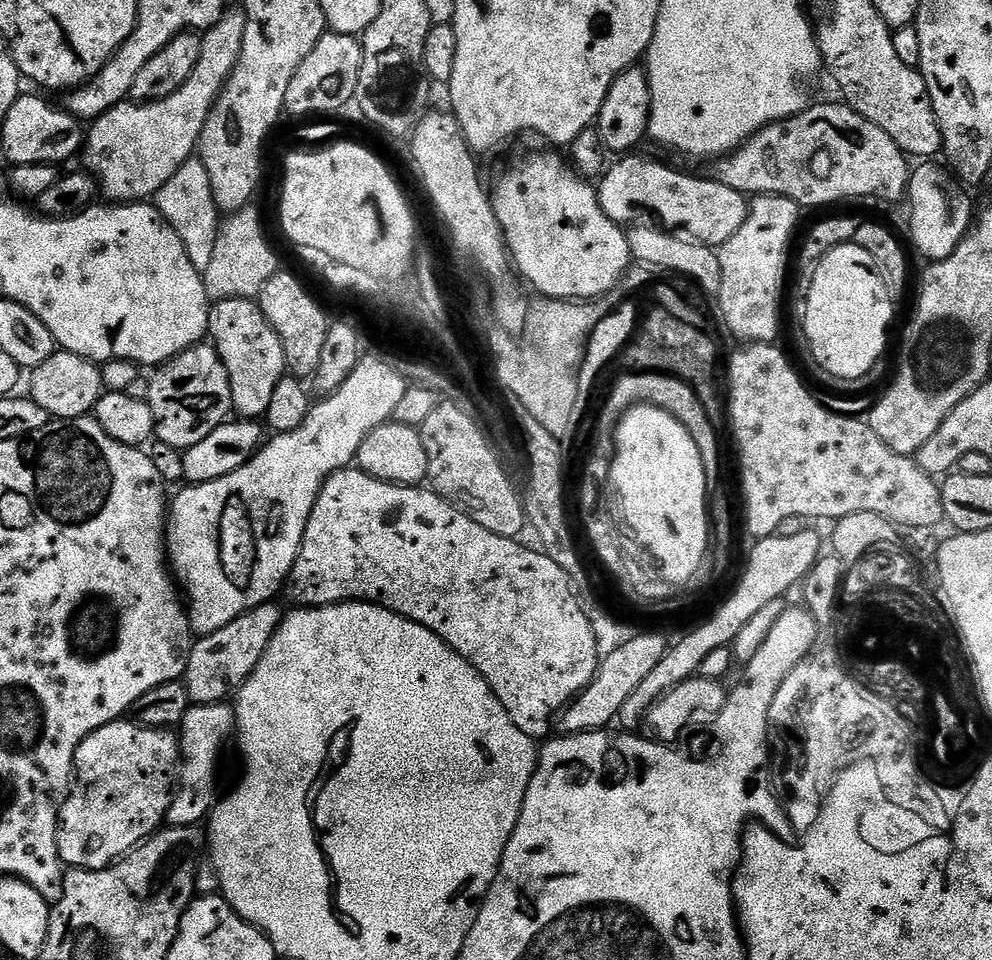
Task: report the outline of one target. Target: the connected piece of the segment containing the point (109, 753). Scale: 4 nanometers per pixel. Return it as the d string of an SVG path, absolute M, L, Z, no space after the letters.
M121 718L90 733L78 746L68 794L60 807L56 841L61 861L69 869L85 868L97 872L124 859L132 849L144 843L167 821L168 808L174 795L172 775L177 775L179 763L180 741L175 731L143 728Z

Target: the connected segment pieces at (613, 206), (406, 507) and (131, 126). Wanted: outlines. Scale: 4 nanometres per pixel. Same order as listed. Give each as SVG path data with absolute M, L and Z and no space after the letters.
M628 154L617 159L620 161L613 168L611 165L598 180L600 205L606 218L615 224L635 225L645 208L661 220L659 223L665 229L683 234L697 244L706 244L716 250L728 241L730 234L738 231L742 222L746 222L750 204L745 193L730 190L730 186L711 178L703 180L700 176L675 172L656 160L643 160L636 155L640 154Z
M349 466L336 472L325 482L324 488L314 502L314 510L308 519L308 525L302 538L302 546L298 558L294 562L292 572L286 581L286 593L293 600L293 605L322 608L326 604L343 604L345 602L363 602L365 604L380 604L400 616L410 618L422 626L426 626L444 644L449 644L454 651L490 686L490 690L502 702L506 714L510 714L510 722L522 730L522 734L533 738L544 738L554 728L554 717L568 707L576 699L582 689L594 678L602 657L595 642L595 634L586 613L582 612L574 594L571 593L573 581L550 557L543 551L527 548L519 544L519 539L510 536L499 536L474 522L466 514L462 514L453 504L448 504L436 492L424 486L405 486L403 484L388 484L385 480L375 480L370 474L361 472L359 467Z
M229 7L228 11L222 14L222 18L218 18L216 25L203 33L200 41L200 53L198 54L198 66L194 66L194 74L190 74L190 78L178 90L174 90L174 94L170 94L161 100L152 100L149 104L138 104L135 100L129 98L125 100L123 104L115 104L110 110L106 110L106 114L102 114L96 120L91 121L82 145L82 157L84 156L82 168L89 176L93 176L93 178L98 181L99 195L103 197L105 201L115 202L116 204L134 204L137 202L151 201L153 197L155 197L156 192L162 190L162 186L166 186L166 182L170 182L170 178L174 178L174 174L178 174L180 167L184 165L187 160L193 159L194 153L200 147L200 135L206 126L206 118L210 114L214 102L219 98L221 90L226 86L226 82L230 78L230 74L242 54L242 38L246 38L246 14L244 13L243 7Z

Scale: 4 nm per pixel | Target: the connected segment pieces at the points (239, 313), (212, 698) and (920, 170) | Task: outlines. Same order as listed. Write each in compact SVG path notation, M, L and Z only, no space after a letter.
M255 299L215 301L208 309L208 336L230 378L232 412L240 420L253 422L267 417L274 386L285 376L286 365L282 342L266 322L259 303Z
M276 602L259 604L249 612L243 612L238 618L234 618L234 622L222 626L222 630L214 630L209 636L199 637L192 645L192 652L188 655L188 665L182 677L189 701L192 704L218 704L227 697L224 695L227 694L228 688L232 688L231 690L239 689L240 685L258 666L270 638L278 630L281 619L282 611L280 612Z
M926 160L911 169L906 198L910 202L910 236L915 248L935 262L952 256L958 242L965 236L974 219L969 192L945 165Z

